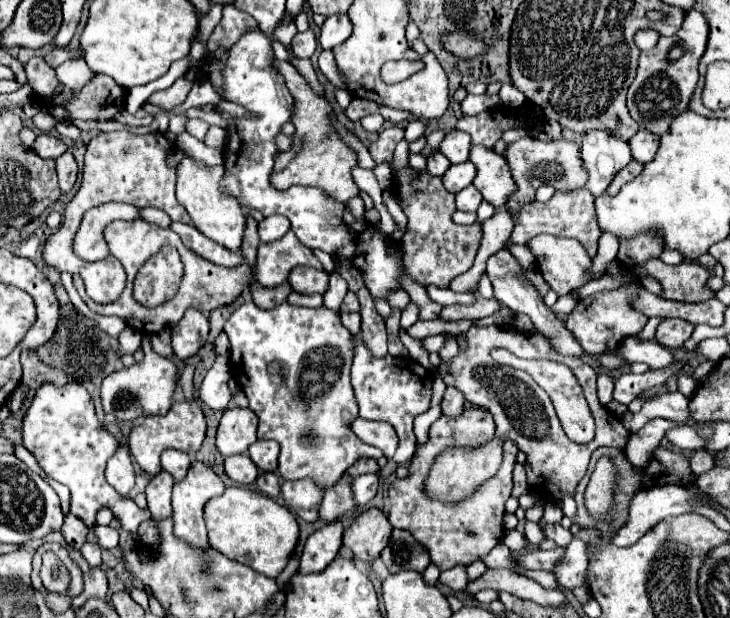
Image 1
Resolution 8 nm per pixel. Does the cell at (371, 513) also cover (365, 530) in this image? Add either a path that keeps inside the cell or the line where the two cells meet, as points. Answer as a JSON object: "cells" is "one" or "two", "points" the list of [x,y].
{"cells":"one","points":[[368,522]]}

